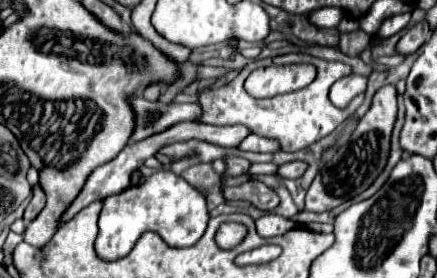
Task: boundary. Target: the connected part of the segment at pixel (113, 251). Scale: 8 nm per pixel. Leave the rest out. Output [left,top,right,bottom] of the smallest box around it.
[95,170,209,260]

